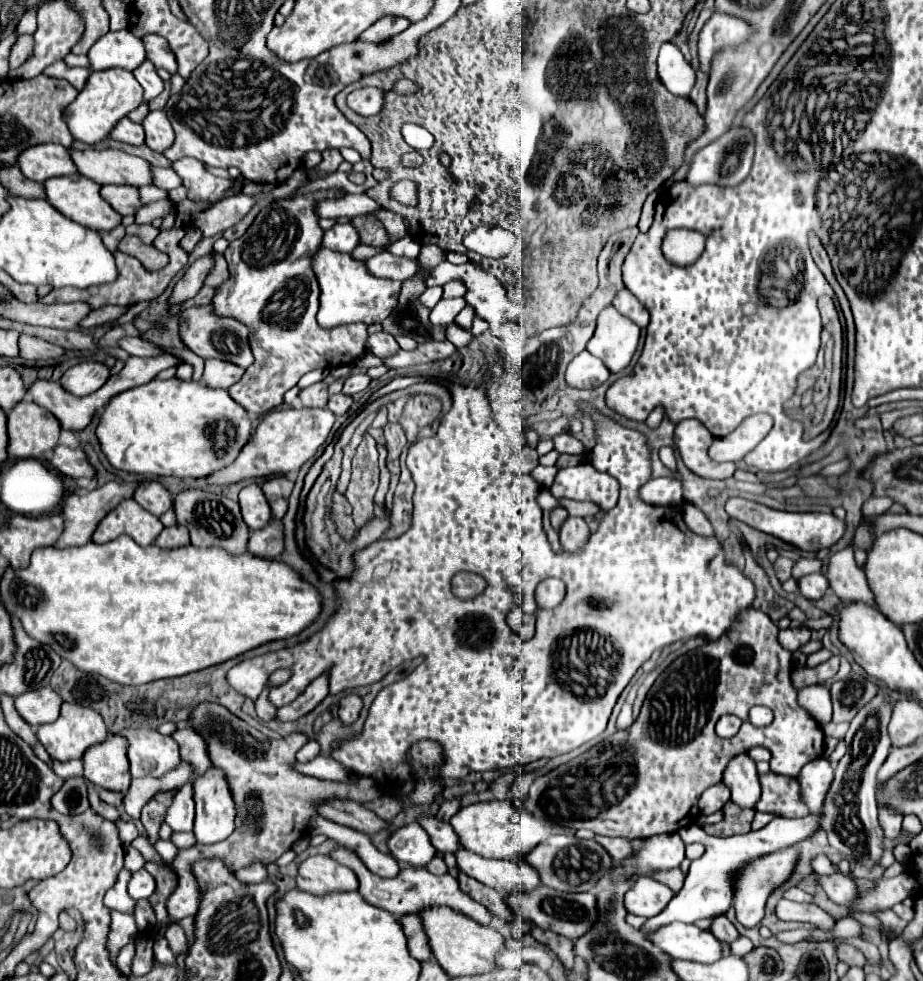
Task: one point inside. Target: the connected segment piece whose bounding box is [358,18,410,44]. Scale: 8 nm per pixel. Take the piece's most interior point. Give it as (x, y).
(387, 28)

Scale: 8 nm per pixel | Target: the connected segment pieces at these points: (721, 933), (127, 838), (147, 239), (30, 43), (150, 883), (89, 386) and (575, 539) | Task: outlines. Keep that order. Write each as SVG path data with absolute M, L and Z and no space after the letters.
M720 914L716 918L712 918L712 926L710 926L710 932L722 940L722 942L734 942L738 938L738 930L736 926L726 918L726 914Z
M120 820L118 826L120 826L120 840L122 840L122 842L132 842L132 840L138 836L138 830L136 830L134 822L124 822L124 820Z
M132 224L125 228L126 235L136 235L144 244L150 244L154 240L154 236L158 234L158 230L152 224L136 225Z
M20 36L20 42L16 42L16 48L12 48L12 58L10 58L10 68L20 68L34 50L34 38L32 36Z
M142 868L138 872L132 874L130 882L128 882L128 894L134 898L134 900L142 900L142 898L148 898L148 894L152 894L154 890L154 878Z
M80 362L68 368L62 378L60 386L74 396L86 396L96 392L110 376L110 370L100 362Z
M568 518L562 528L560 528L560 544L562 544L562 552L568 554L576 554L584 548L584 544L590 538L590 530L584 522L584 518Z

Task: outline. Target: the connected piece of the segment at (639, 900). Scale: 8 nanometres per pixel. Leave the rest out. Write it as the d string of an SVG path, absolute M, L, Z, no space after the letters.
M640 876L634 886L626 892L626 910L636 914L636 916L644 916L644 918L652 918L656 914L660 914L666 904L672 900L674 892L656 882L652 876Z

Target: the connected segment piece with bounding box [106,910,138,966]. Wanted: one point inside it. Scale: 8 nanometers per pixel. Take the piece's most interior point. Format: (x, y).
(123, 930)

